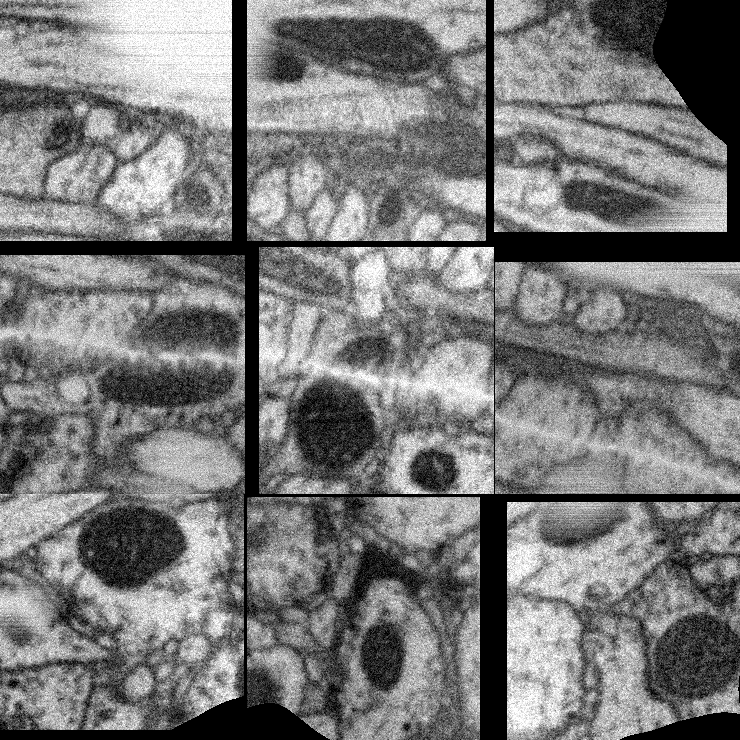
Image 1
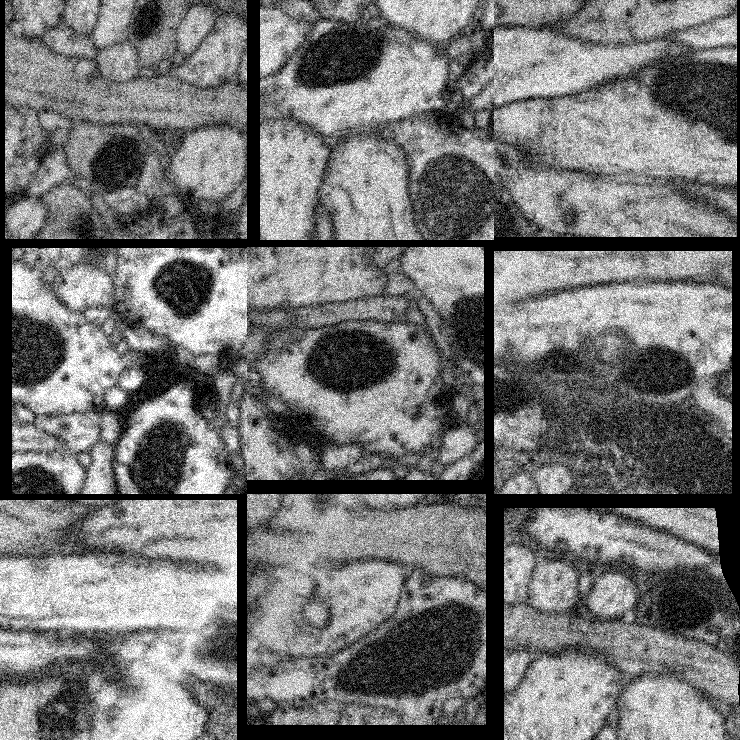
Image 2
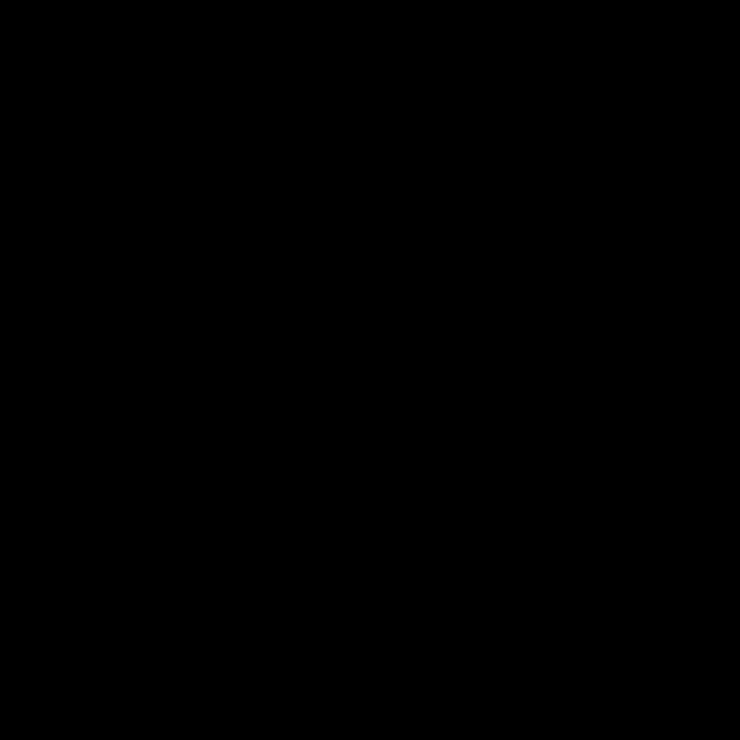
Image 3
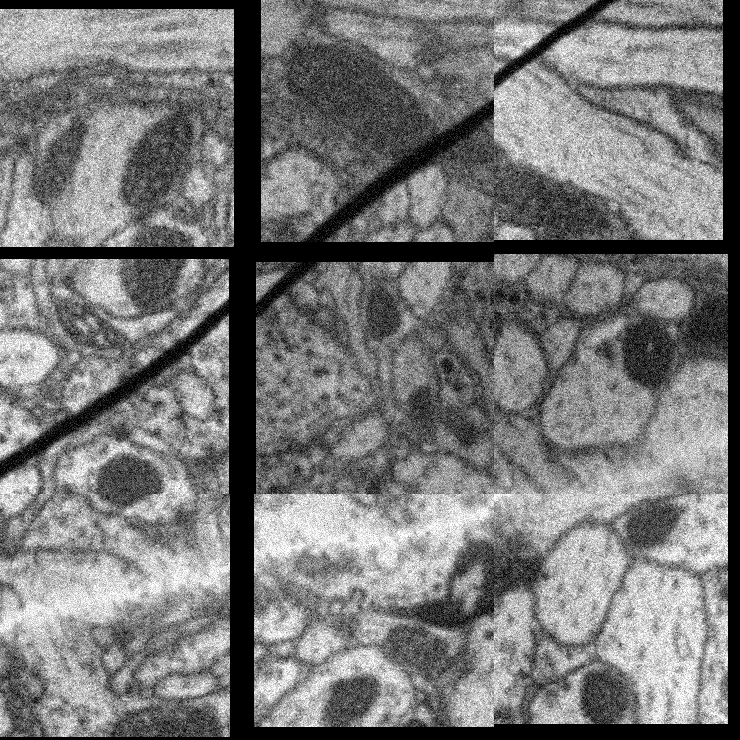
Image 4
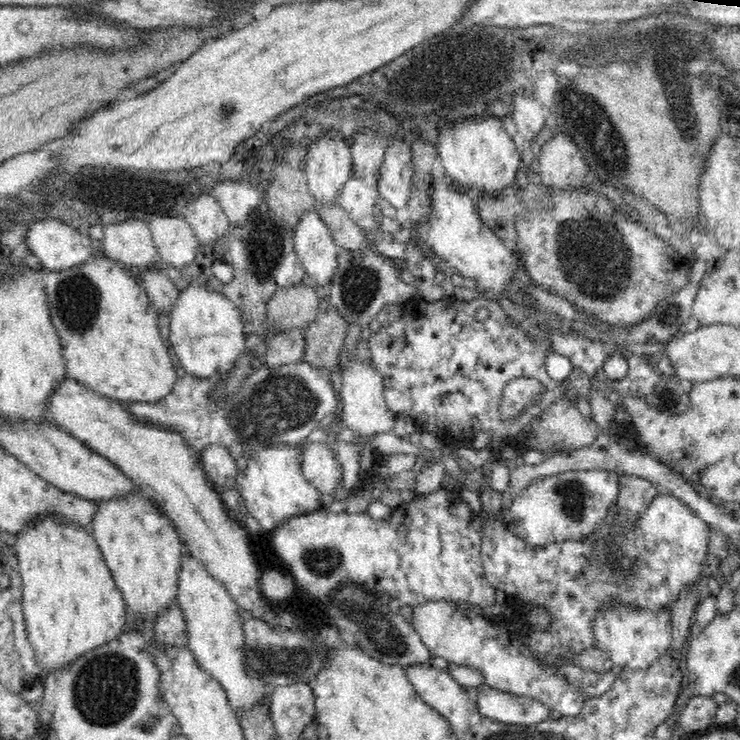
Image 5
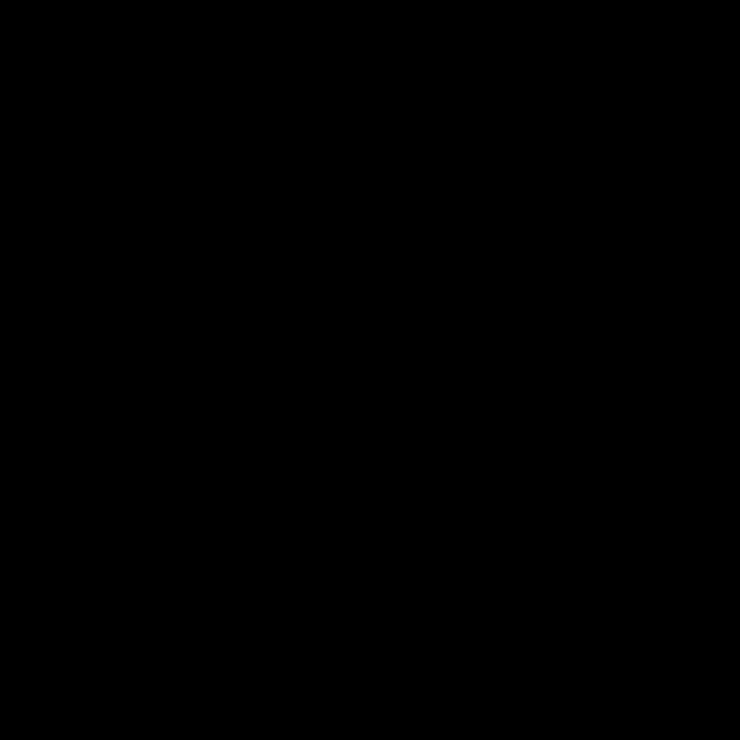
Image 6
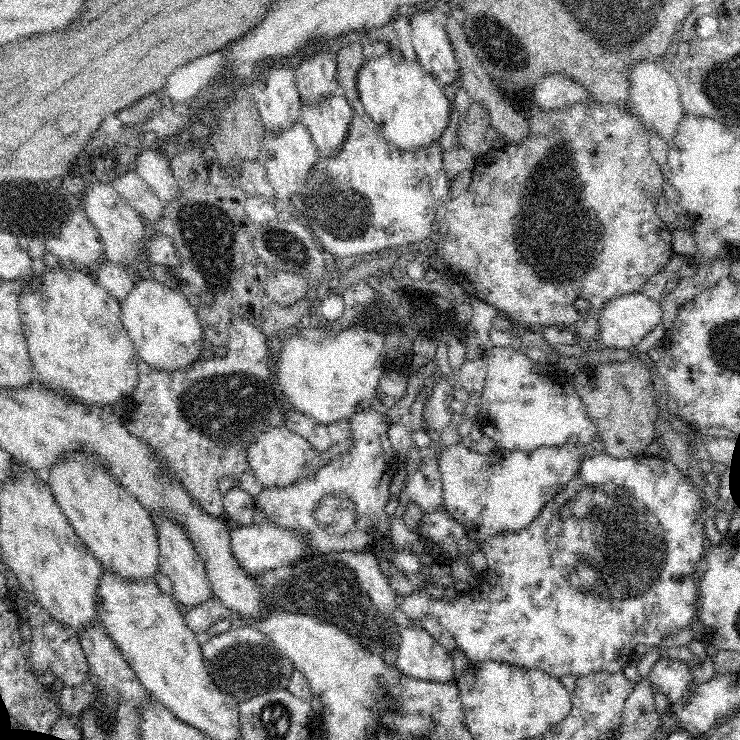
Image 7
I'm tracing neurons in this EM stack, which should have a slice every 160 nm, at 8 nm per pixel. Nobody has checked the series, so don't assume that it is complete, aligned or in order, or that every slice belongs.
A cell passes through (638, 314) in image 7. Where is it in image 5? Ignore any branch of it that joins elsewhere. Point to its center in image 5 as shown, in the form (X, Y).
(711, 351)

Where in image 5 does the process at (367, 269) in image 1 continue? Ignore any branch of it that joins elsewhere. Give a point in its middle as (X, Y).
(312, 242)

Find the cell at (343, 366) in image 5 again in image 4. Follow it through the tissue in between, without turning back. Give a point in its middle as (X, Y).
(371, 433)

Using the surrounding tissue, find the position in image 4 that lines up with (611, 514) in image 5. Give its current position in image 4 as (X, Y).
(92, 493)

